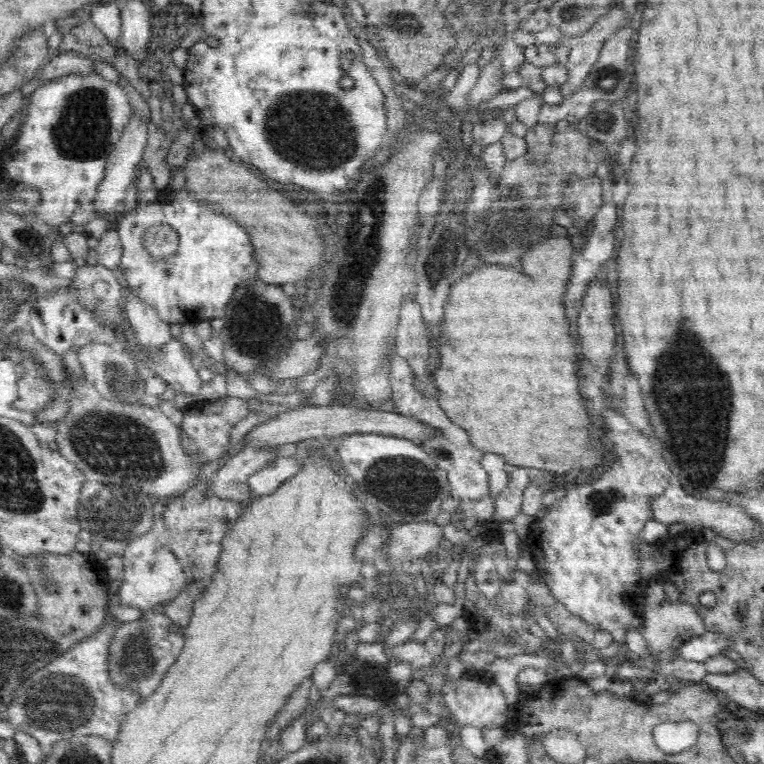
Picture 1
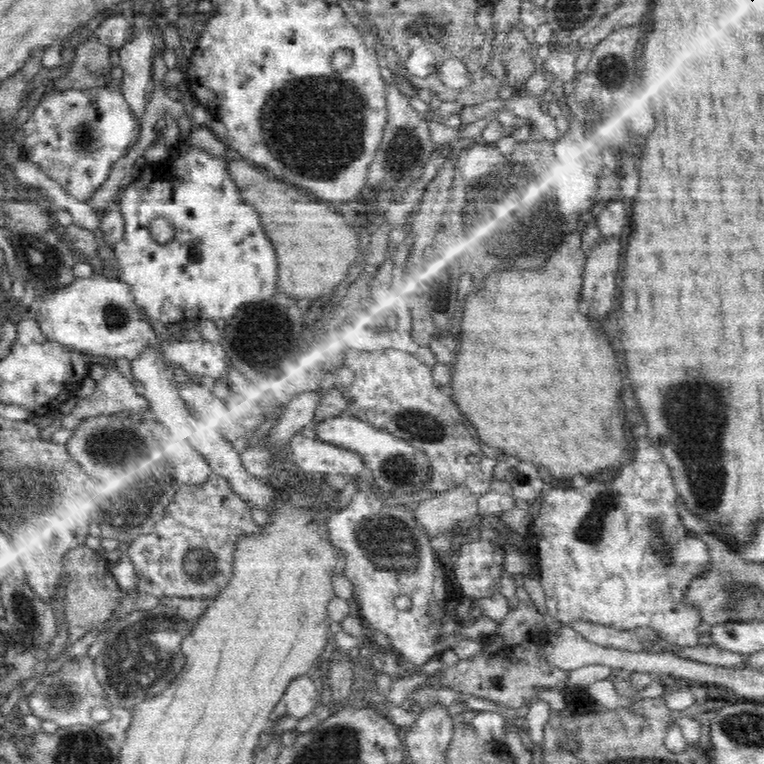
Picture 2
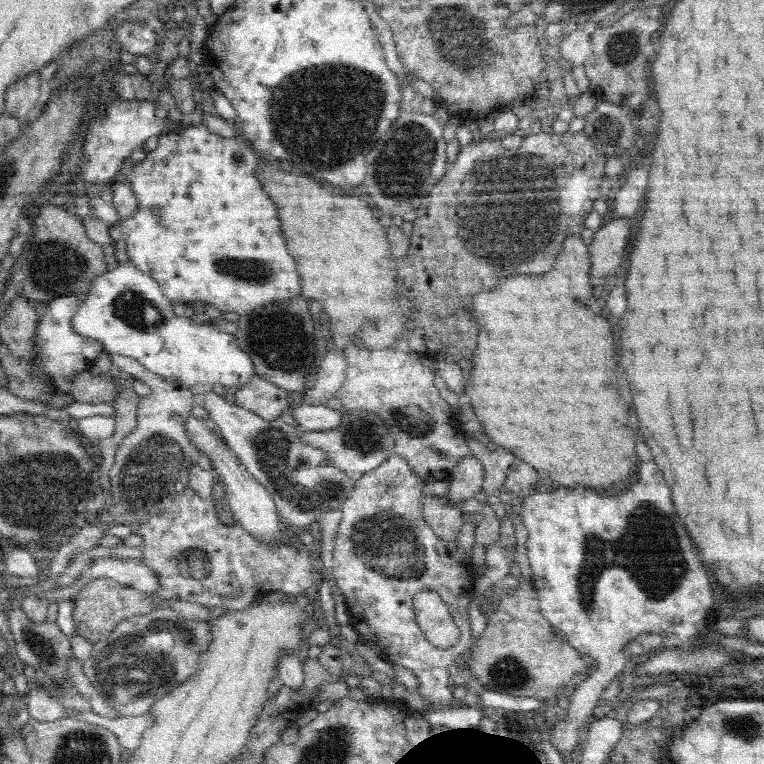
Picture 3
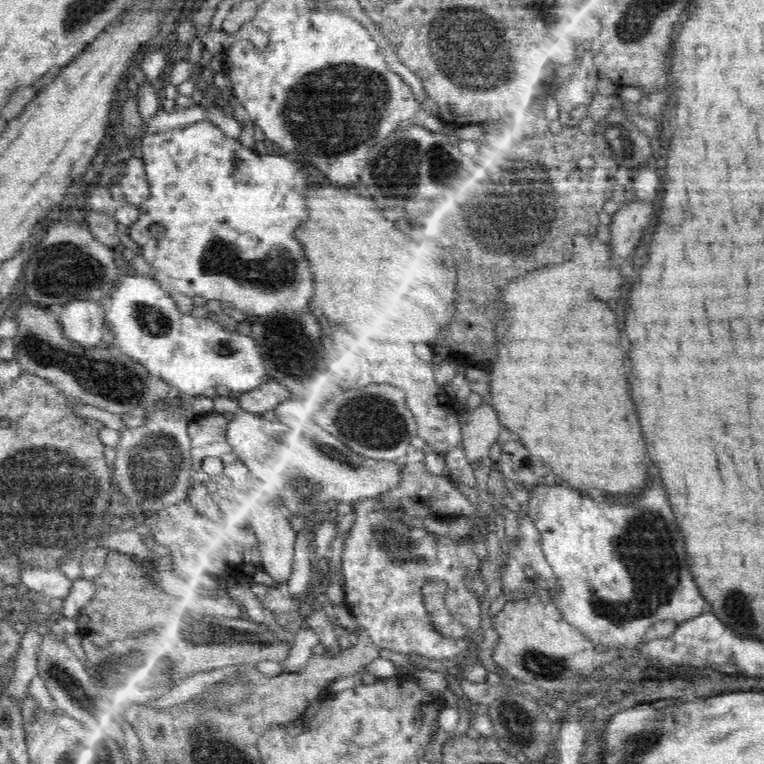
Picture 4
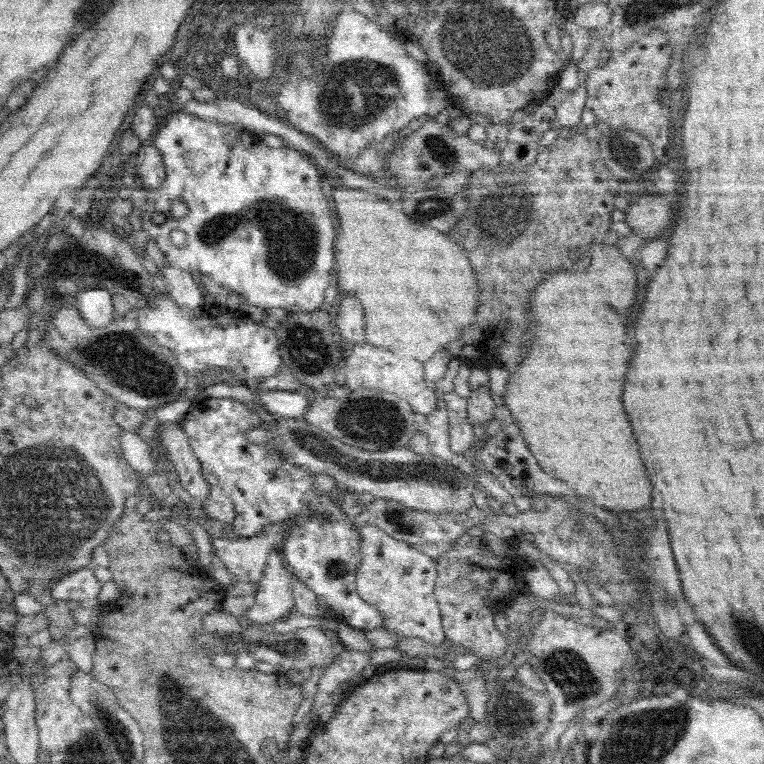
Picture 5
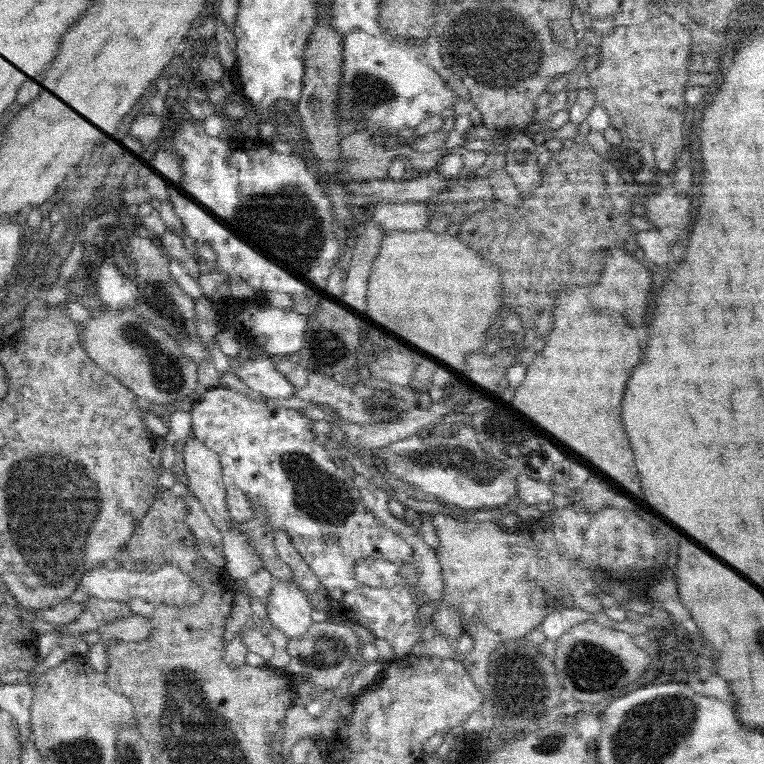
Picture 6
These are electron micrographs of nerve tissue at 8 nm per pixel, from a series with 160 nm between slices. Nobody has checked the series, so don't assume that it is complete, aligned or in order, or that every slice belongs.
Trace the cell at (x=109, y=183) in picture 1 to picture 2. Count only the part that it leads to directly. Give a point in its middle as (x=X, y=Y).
(x=137, y=56)

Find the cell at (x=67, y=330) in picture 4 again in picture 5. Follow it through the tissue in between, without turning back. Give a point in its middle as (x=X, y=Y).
(x=95, y=305)

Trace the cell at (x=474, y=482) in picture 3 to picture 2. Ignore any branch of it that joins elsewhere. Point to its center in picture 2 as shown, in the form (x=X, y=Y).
(x=439, y=513)

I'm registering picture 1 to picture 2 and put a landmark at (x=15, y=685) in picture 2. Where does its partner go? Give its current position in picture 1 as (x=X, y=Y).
(x=12, y=688)

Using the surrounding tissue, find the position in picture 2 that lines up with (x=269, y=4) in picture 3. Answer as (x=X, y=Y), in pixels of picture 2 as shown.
(x=266, y=7)

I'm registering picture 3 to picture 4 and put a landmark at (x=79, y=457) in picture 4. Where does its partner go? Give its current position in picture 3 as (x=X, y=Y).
(x=82, y=452)

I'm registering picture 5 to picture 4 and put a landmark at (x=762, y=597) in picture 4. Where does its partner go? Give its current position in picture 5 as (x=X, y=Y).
(x=759, y=602)

